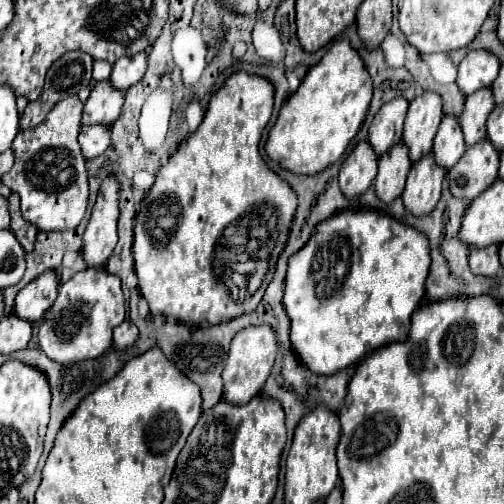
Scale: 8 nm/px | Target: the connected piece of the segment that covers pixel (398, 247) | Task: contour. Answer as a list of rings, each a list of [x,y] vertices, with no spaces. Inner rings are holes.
[[[346,209],[318,223],[310,241],[290,257],[284,309],[292,321],[290,341],[300,361],[316,375],[334,375],[382,345],[406,339],[410,315],[424,299],[430,245],[420,231],[376,209]]]

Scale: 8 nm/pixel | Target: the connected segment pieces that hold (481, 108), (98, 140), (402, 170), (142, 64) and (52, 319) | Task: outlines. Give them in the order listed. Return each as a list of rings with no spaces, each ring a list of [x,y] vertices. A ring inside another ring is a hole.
[[[490,87],[480,89],[466,97],[466,105],[460,115],[460,127],[464,131],[466,145],[474,145],[480,139],[486,139],[486,119],[494,105],[496,103]]]
[[[82,125],[78,141],[80,141],[84,157],[92,159],[92,157],[102,155],[108,149],[108,145],[110,145],[110,137],[112,137],[110,127],[104,127],[104,125]]]
[[[396,143],[390,151],[380,155],[378,159],[378,175],[374,179],[374,189],[378,199],[384,203],[392,203],[402,195],[408,171],[412,167],[408,147],[404,143]]]
[[[146,53],[126,55],[126,57],[118,59],[116,65],[112,67],[110,83],[120,91],[128,91],[132,85],[136,85],[144,77],[146,69],[148,69],[148,55]]]
[[[86,267],[60,285],[58,299],[44,313],[38,331],[40,349],[58,363],[96,359],[112,347],[112,331],[124,321],[124,293],[120,277],[106,269]]]

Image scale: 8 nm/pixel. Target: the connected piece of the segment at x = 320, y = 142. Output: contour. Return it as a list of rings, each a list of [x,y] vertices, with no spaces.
[[[348,39],[332,43],[326,55],[308,69],[298,91],[280,109],[270,129],[266,153],[280,167],[298,175],[314,175],[338,161],[358,133],[372,99],[372,77]]]

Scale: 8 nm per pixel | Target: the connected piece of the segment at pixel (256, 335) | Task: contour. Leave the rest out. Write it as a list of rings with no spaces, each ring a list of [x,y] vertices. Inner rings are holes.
[[[250,325],[250,327],[242,329],[240,333],[236,333],[232,339],[232,345],[230,345],[230,355],[228,355],[224,373],[222,373],[224,399],[228,403],[244,405],[252,397],[256,397],[262,391],[262,387],[272,371],[276,351],[278,351],[276,331],[272,331],[272,327],[268,327],[268,325]]]

